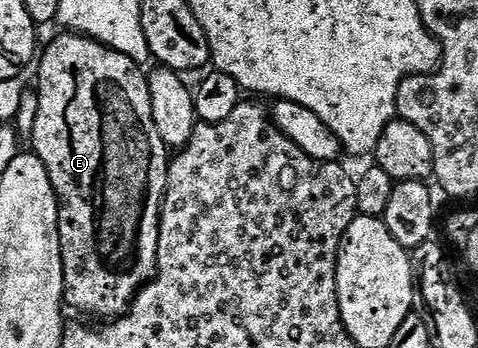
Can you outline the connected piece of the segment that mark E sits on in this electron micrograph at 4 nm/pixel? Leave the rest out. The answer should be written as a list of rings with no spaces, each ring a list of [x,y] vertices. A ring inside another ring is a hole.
[[[65,33],[59,36],[48,48],[44,48],[39,59],[39,103],[37,105],[37,115],[33,123],[33,147],[34,154],[39,156],[43,164],[46,165],[50,173],[51,183],[59,196],[61,204],[61,227],[65,232],[65,242],[63,245],[63,261],[65,271],[65,299],[79,311],[84,311],[87,315],[96,315],[99,321],[114,321],[120,316],[126,316],[129,308],[136,299],[136,295],[156,277],[156,270],[159,266],[159,235],[151,235],[151,247],[143,247],[147,243],[147,231],[127,231],[127,227],[143,227],[143,223],[119,223],[119,214],[111,215],[115,223],[107,223],[107,181],[111,177],[107,174],[107,167],[111,167],[111,147],[115,147],[115,131],[111,131],[111,123],[115,123],[115,107],[107,111],[107,103],[119,95],[119,87],[123,87],[123,79],[131,79],[131,75],[140,75],[144,68],[134,59],[130,59],[125,53],[115,51],[107,44],[99,42],[97,39],[90,38],[82,33]]]

